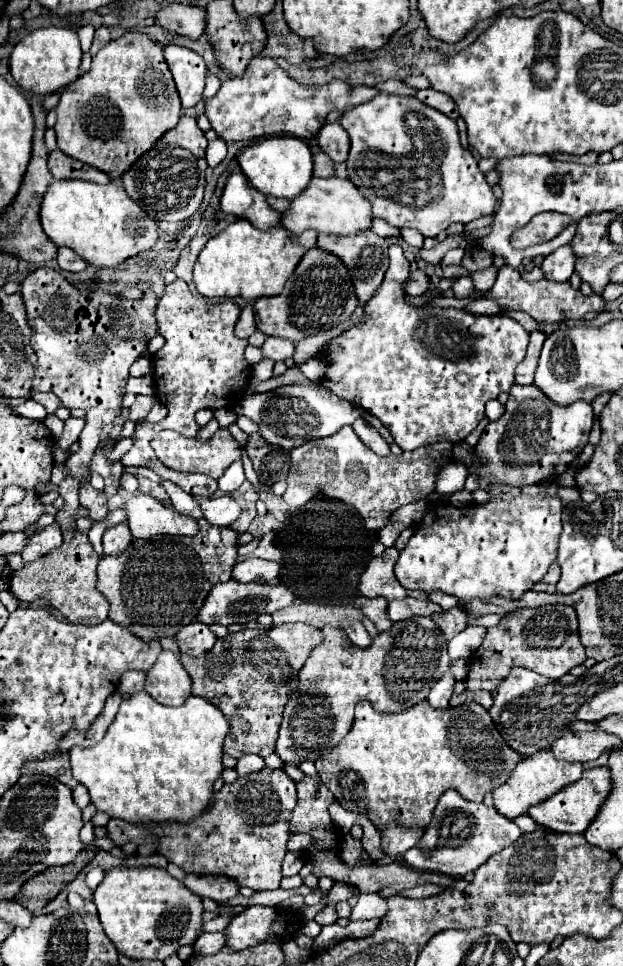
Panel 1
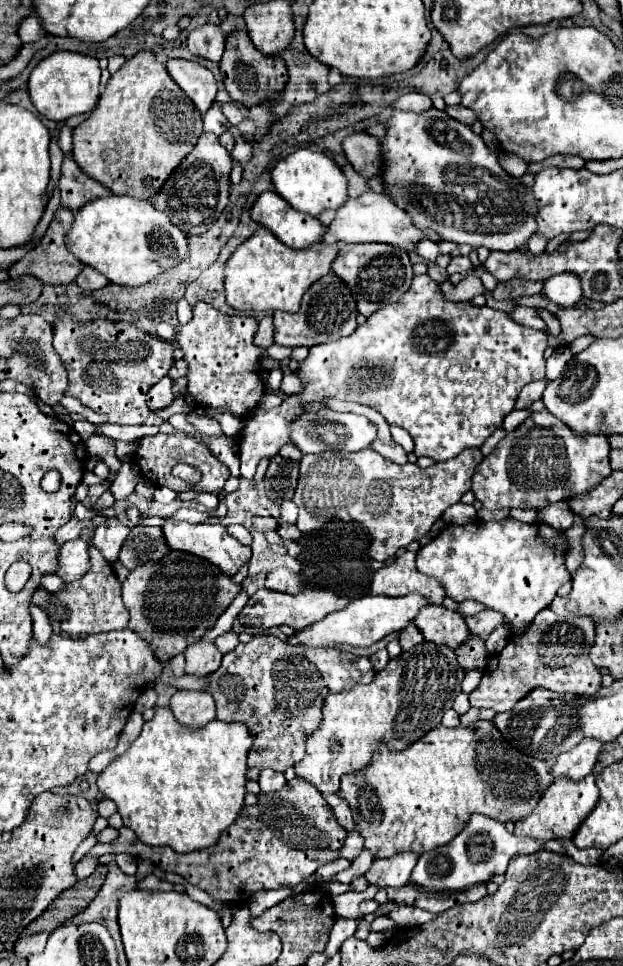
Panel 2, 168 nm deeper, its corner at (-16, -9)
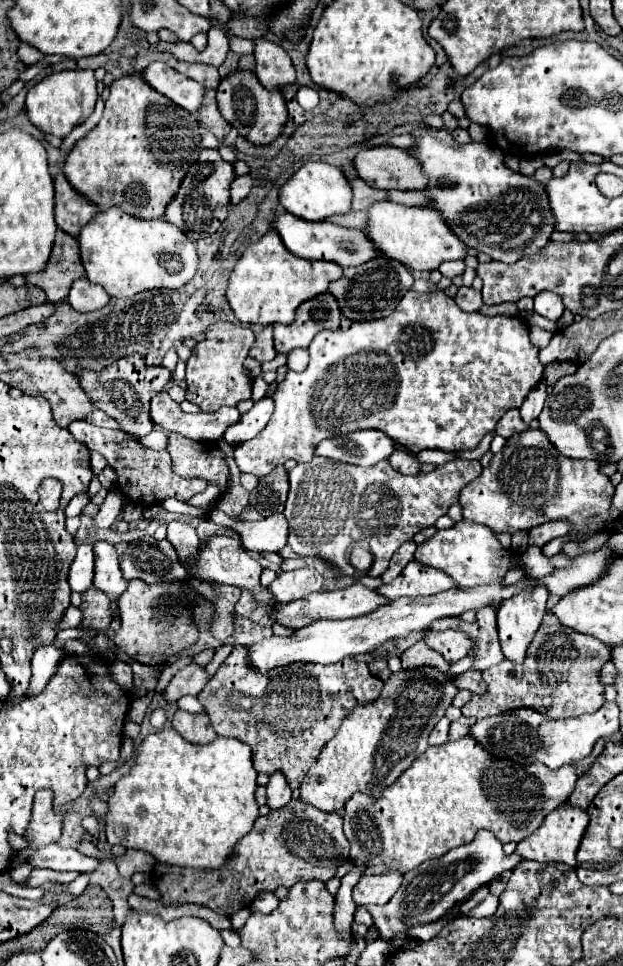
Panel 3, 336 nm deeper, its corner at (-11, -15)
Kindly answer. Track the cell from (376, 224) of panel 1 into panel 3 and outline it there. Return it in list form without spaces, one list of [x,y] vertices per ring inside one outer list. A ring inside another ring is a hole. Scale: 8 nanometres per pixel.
[[[449,261],[449,263],[441,263],[439,265],[441,275],[443,277],[449,277],[449,279],[453,279],[455,275],[461,275],[463,269],[465,269],[465,263],[463,261]]]

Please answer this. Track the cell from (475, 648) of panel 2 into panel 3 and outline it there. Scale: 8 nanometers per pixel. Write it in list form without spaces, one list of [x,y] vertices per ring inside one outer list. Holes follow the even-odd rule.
[[[469,669],[469,671],[461,673],[461,675],[457,675],[457,677],[453,679],[453,683],[455,683],[455,687],[459,687],[459,689],[469,689],[471,693],[483,693],[481,671],[477,671],[477,669]]]

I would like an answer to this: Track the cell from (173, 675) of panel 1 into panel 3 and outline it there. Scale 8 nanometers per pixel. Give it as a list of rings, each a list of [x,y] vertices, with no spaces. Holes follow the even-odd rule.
[[[183,709],[173,715],[173,729],[191,743],[209,743],[217,735],[209,723],[207,713],[187,713]]]

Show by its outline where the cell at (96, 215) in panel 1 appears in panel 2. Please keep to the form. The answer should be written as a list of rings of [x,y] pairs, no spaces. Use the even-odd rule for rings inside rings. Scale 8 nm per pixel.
[[[108,195],[86,203],[66,233],[66,247],[84,265],[94,267],[122,287],[140,287],[176,267],[188,255],[188,237],[150,201]]]

